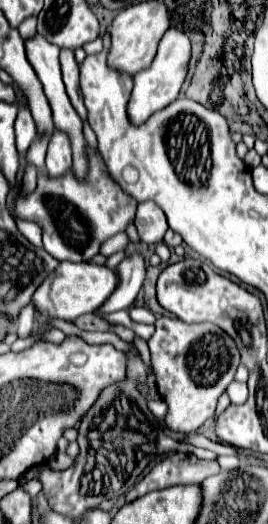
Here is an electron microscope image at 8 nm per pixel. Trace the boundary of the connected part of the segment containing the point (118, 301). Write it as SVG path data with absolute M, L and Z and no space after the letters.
M132 255L132 257L126 257L118 267L116 267L116 273L118 273L118 285L112 293L112 297L106 299L104 305L100 305L98 313L102 315L108 315L112 311L120 311L120 309L128 309L140 287L142 287L142 281L144 281L144 257L142 255Z

